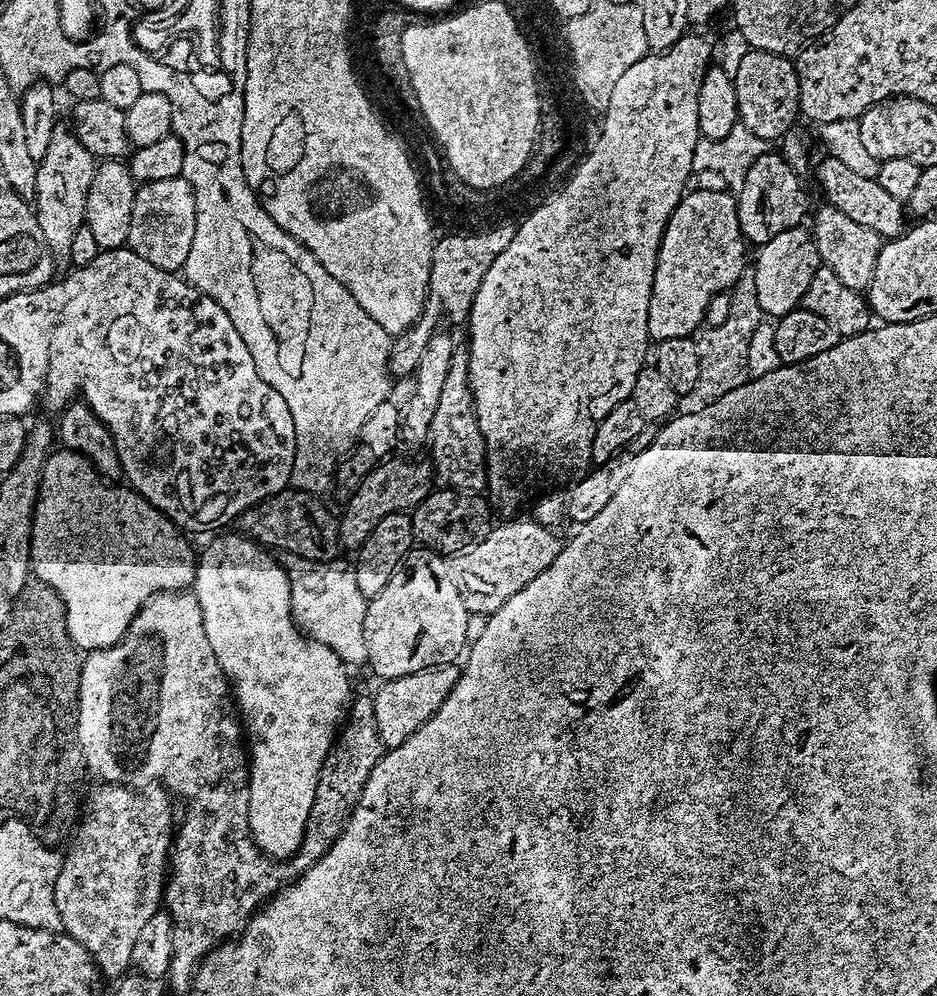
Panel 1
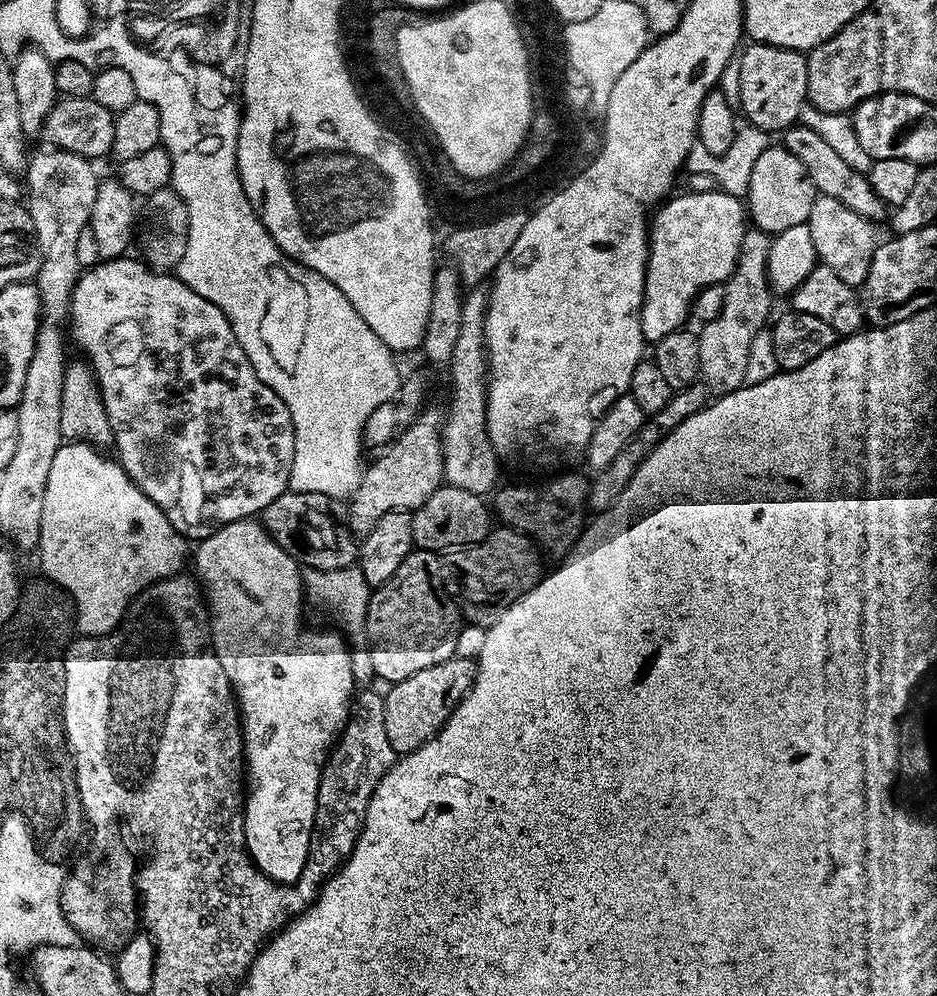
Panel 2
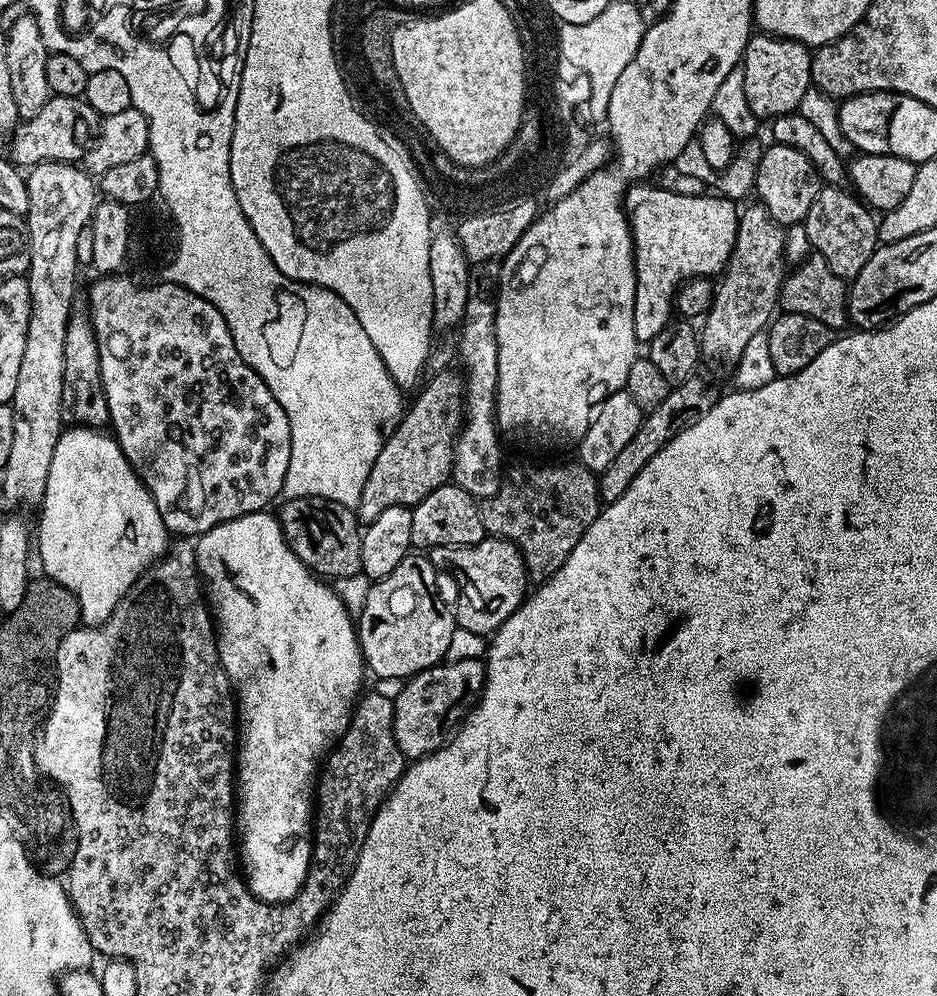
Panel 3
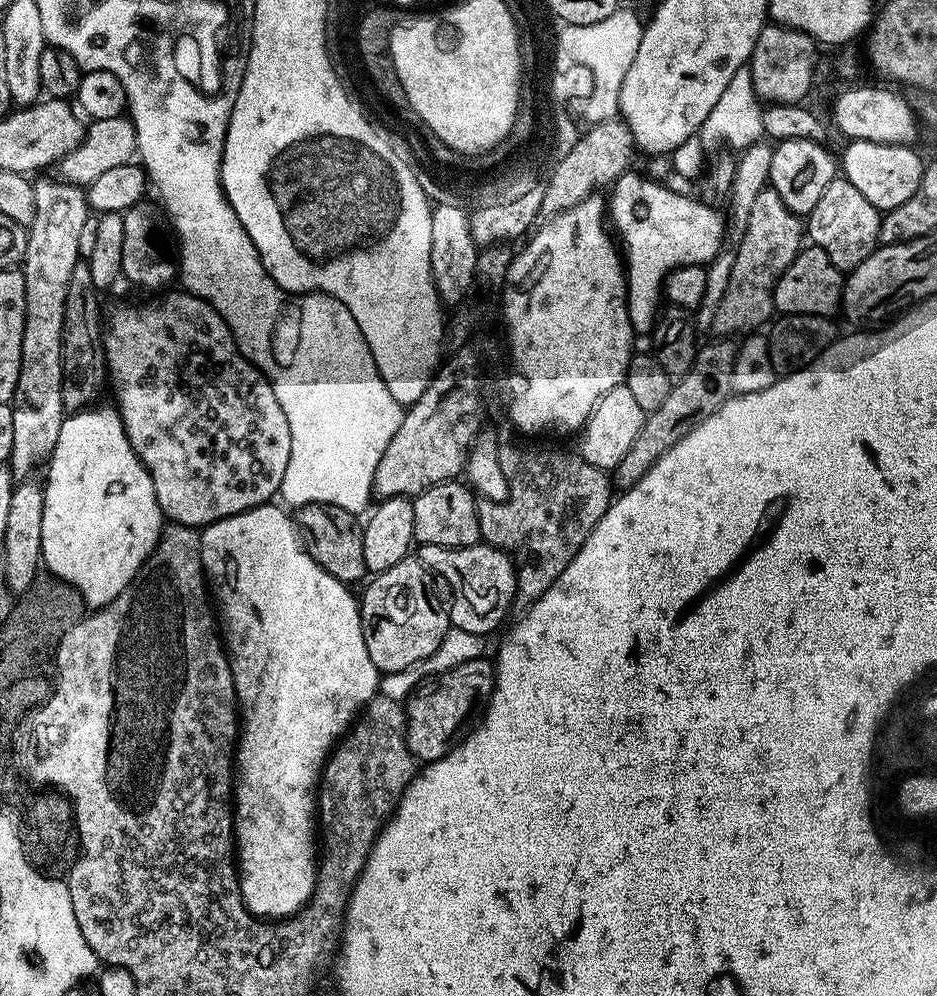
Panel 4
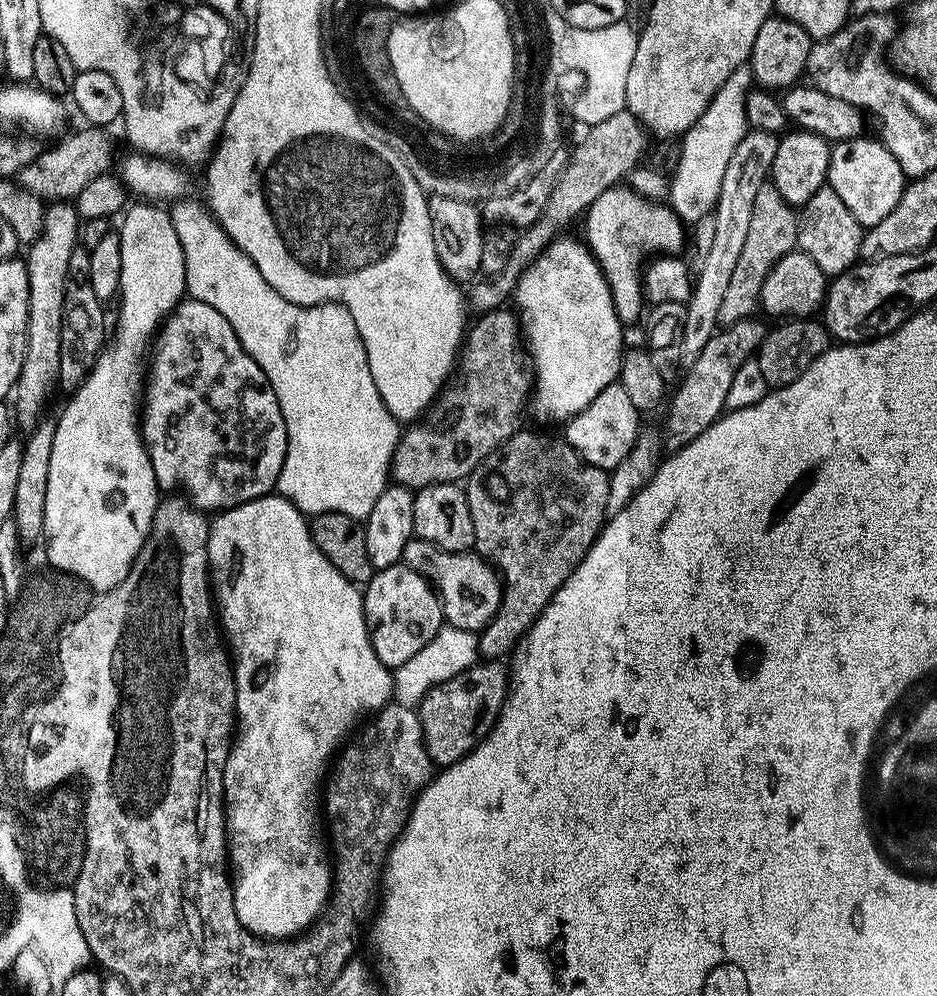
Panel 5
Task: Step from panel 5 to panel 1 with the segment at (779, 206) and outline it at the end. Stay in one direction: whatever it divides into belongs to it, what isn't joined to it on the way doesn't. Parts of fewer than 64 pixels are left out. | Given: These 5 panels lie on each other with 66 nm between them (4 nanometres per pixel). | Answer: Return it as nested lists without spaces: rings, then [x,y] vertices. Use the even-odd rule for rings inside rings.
[[[745,274],[736,279],[730,289],[729,300],[730,312],[726,322],[713,328],[705,327],[695,337],[698,346],[698,382],[694,382],[694,390],[690,395],[679,401],[680,412],[697,412],[707,404],[713,404],[718,398],[730,394],[730,390],[738,390],[738,386],[742,386],[750,378],[746,366],[750,337],[762,323],[762,311],[752,274]]]

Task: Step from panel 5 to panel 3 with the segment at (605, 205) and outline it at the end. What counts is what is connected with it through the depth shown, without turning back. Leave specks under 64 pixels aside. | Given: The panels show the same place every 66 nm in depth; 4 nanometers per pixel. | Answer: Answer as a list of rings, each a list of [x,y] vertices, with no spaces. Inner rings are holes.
[[[640,182],[629,187],[624,207],[632,225],[632,245],[636,251],[636,293],[634,294],[634,334],[637,341],[651,342],[674,316],[677,292],[688,280],[715,277],[723,273],[738,234],[738,208],[733,201],[719,194],[687,196],[672,192],[667,186],[651,188],[651,183]]]

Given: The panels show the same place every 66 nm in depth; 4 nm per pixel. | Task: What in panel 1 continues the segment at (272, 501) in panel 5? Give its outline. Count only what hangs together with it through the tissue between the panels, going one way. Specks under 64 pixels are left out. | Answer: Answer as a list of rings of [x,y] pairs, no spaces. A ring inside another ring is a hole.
[[[220,536],[205,546],[204,553],[199,553],[194,591],[202,610],[206,638],[210,638],[210,646],[230,681],[246,737],[250,761],[248,828],[260,851],[276,861],[294,855],[304,840],[304,831],[316,804],[316,788],[320,784],[324,760],[332,749],[338,725],[345,719],[350,704],[350,672],[330,646],[309,639],[293,623],[289,573],[284,568],[280,569],[267,555],[271,556],[246,536]]]

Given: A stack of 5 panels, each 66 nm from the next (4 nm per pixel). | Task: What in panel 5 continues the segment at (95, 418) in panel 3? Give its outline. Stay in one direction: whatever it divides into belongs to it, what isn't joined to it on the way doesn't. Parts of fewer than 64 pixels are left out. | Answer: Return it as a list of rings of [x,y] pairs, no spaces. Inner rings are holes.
[[[77,246],[74,250],[70,250],[70,262],[66,265],[66,294],[62,298],[62,338],[60,339],[58,384],[61,389],[65,388],[65,393],[71,394],[83,384],[94,362],[100,356],[100,349],[106,343],[104,308],[106,308],[105,301],[100,300],[98,294],[94,294],[94,286],[90,286],[90,251],[83,246]]]

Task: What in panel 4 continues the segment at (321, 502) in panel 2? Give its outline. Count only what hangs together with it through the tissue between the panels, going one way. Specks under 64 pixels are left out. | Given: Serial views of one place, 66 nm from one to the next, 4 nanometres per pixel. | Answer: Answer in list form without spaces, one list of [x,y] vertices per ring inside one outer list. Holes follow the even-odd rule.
[[[306,504],[295,513],[294,523],[304,549],[314,562],[318,562],[318,566],[322,566],[322,570],[334,574],[334,578],[349,586],[356,586],[360,579],[363,581],[369,575],[366,558],[362,554],[364,530],[353,513],[342,510],[342,506]]]

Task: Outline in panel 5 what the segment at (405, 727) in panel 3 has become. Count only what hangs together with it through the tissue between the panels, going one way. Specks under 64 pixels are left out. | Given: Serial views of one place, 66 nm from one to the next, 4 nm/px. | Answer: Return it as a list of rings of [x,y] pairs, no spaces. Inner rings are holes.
[[[498,660],[477,662],[461,676],[431,688],[418,706],[418,715],[424,749],[433,763],[447,766],[473,752],[492,731],[509,691],[509,665]]]

